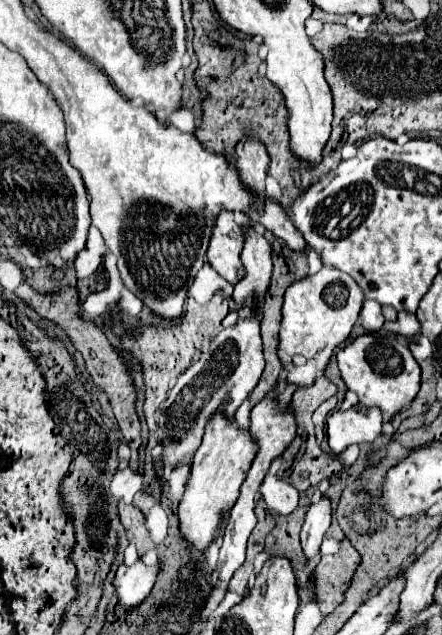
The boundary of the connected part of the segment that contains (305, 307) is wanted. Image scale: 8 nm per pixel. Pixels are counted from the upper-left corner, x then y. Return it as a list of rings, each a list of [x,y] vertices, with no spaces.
[[[322,268],[320,272],[296,280],[284,296],[280,348],[278,356],[286,368],[290,384],[310,386],[316,380],[316,370],[326,368],[336,346],[340,346],[352,332],[362,310],[364,294],[348,274],[336,268]]]

